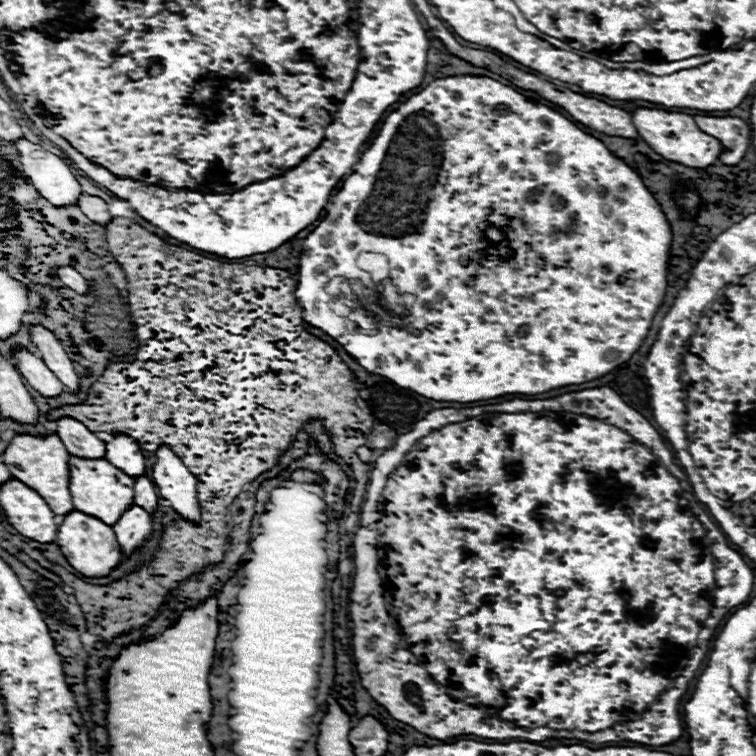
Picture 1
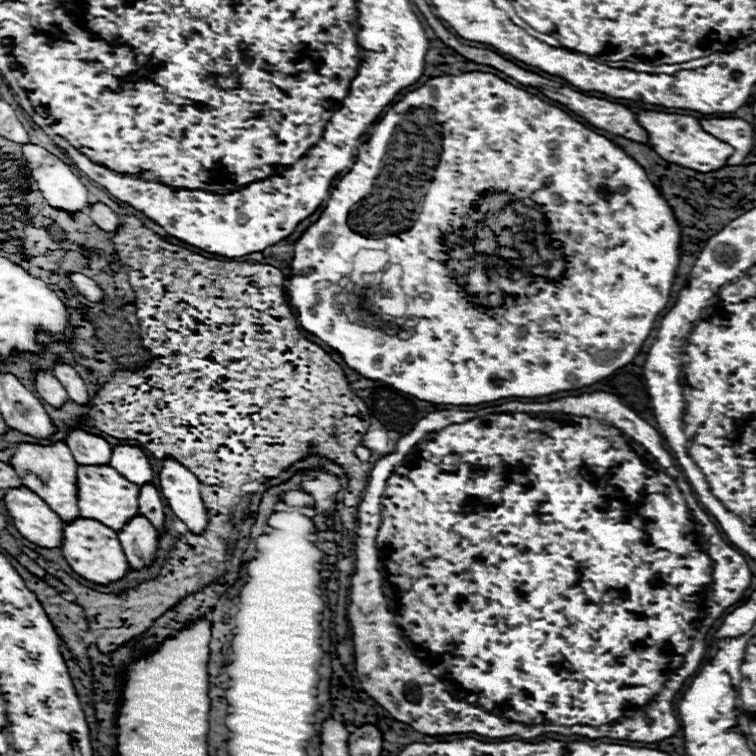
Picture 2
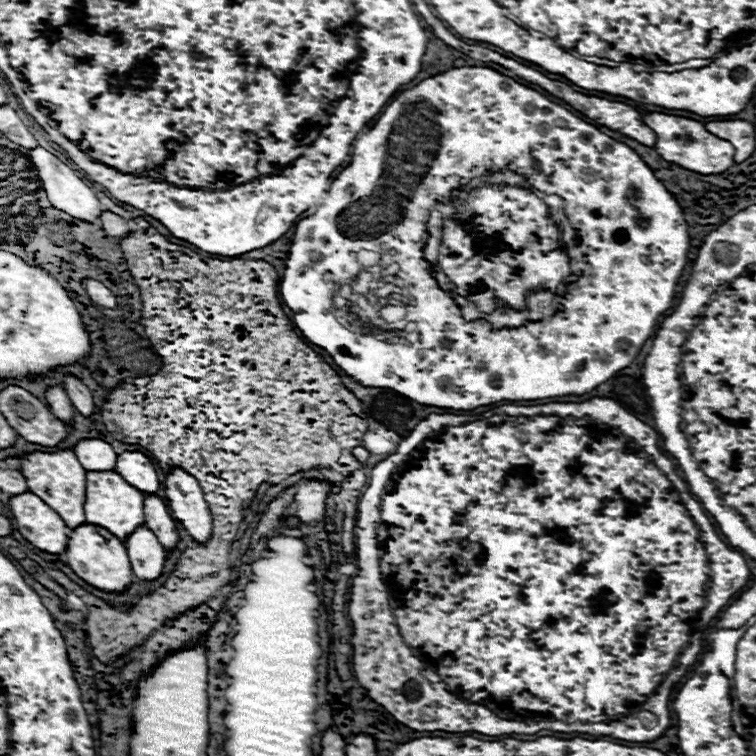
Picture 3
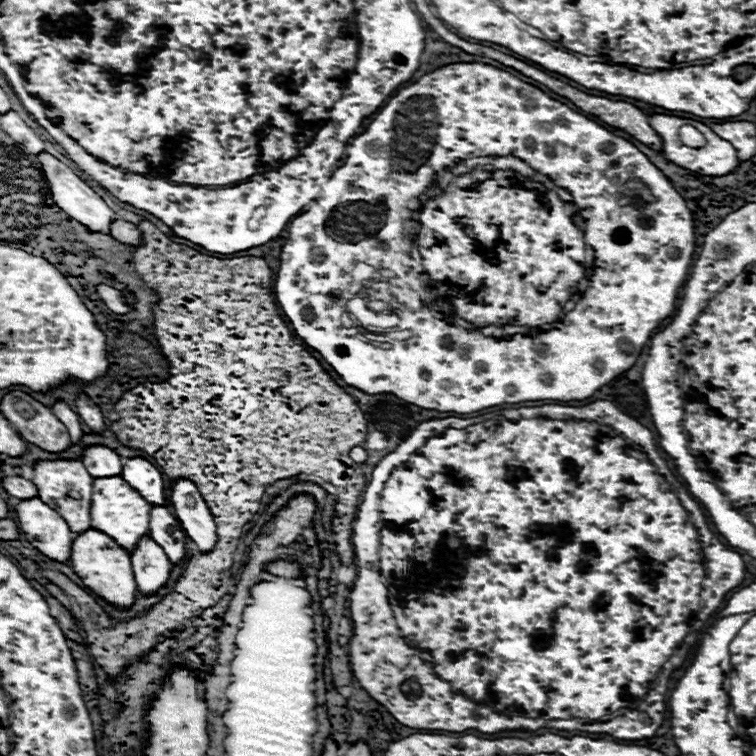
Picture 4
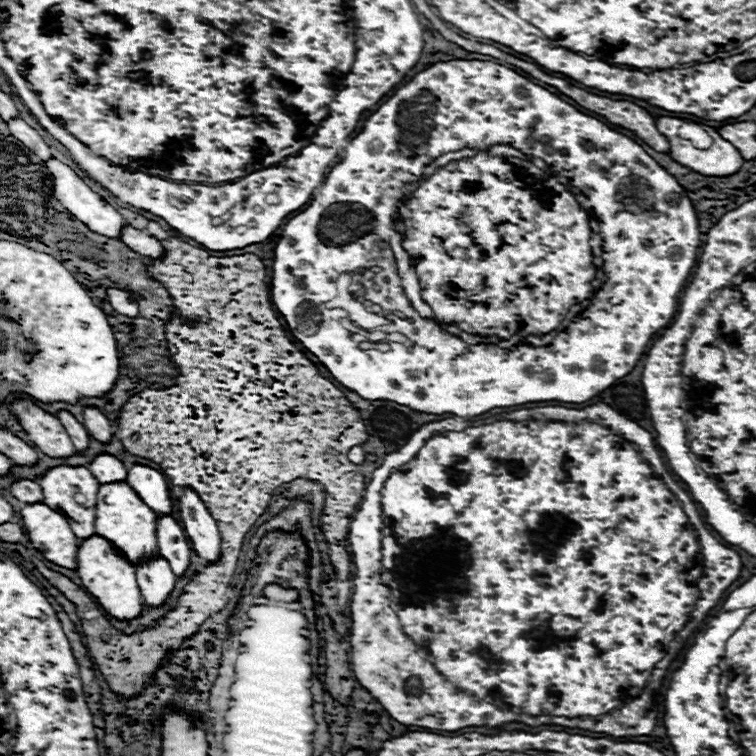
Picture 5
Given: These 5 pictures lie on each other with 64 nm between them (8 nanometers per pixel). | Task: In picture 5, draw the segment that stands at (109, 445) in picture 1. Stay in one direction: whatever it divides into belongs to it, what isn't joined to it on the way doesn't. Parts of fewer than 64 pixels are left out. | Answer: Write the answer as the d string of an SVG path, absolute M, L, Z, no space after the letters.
M130 464L126 482L132 490L156 512L156 514L172 514L172 498L168 490L168 482L164 474L156 468L144 464Z

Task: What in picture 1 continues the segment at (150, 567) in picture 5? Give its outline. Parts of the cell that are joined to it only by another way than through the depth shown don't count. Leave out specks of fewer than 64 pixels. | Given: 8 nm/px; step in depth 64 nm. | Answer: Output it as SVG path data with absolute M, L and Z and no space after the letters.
M132 504L112 528L114 528L116 540L122 546L122 550L130 554L132 550L140 548L144 540L150 538L152 518L144 508L140 508L138 504Z

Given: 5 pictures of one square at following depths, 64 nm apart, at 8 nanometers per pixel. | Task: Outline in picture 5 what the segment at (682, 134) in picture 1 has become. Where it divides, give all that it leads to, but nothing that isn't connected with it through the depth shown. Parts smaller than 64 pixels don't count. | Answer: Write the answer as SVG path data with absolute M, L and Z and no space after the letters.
M660 116L656 118L656 128L662 132L670 144L668 156L674 158L674 162L706 176L730 176L742 168L744 158L740 152L726 142L716 128L704 126L704 130L714 138L712 146L706 150L694 148L688 140L678 136L678 128L684 124L682 118L670 118L670 116Z

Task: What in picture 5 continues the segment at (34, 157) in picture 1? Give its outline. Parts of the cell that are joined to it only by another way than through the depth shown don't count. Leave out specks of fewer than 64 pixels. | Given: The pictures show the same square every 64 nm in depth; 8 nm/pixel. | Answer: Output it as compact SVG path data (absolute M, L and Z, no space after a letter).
M50 158L50 160L46 162L46 168L50 170L52 180L54 180L54 196L58 198L58 202L60 202L64 208L68 208L68 212L70 212L76 220L80 220L80 222L86 224L92 232L98 232L98 234L102 234L102 236L108 236L108 238L118 238L118 236L120 236L120 228L126 226L124 218L122 218L108 202L104 202L94 190L90 190L90 188L84 184L84 180L74 174L72 168L68 168L66 164L62 164L62 162L56 160L56 158Z

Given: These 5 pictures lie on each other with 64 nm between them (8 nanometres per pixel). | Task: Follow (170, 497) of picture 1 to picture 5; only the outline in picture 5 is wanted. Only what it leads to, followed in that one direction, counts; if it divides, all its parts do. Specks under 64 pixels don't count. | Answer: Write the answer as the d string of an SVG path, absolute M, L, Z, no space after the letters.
M190 486L182 488L182 496L178 498L178 514L196 554L204 562L214 562L220 554L220 532L206 504Z

